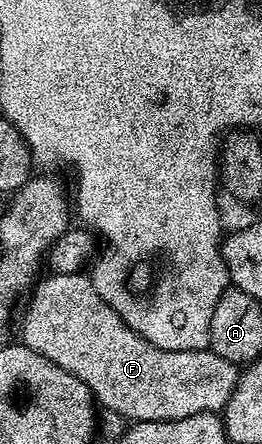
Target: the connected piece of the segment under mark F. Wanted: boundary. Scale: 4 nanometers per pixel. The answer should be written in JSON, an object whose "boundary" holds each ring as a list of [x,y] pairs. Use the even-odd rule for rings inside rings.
{"boundary":[[[48,274],[46,277],[40,278],[34,284],[33,290],[30,292],[31,300],[27,303],[27,308],[23,311],[23,320],[18,320],[17,335],[21,338],[22,346],[33,349],[33,353],[41,353],[41,357],[45,357],[49,361],[53,361],[53,365],[61,365],[61,369],[65,369],[69,373],[73,373],[73,377],[77,377],[91,390],[95,396],[95,402],[103,411],[111,411],[115,415],[119,415],[124,421],[131,423],[144,423],[145,421],[177,421],[181,417],[193,417],[197,413],[205,413],[213,411],[222,412],[227,406],[229,397],[233,393],[233,389],[239,380],[240,368],[234,363],[225,361],[225,357],[217,357],[217,353],[213,353],[210,349],[201,351],[170,351],[169,349],[157,349],[157,345],[153,345],[149,341],[145,341],[145,337],[141,337],[133,329],[129,329],[129,325],[125,325],[125,321],[118,315],[109,304],[96,293],[91,287],[90,278],[86,274],[78,275],[53,275]]]}

